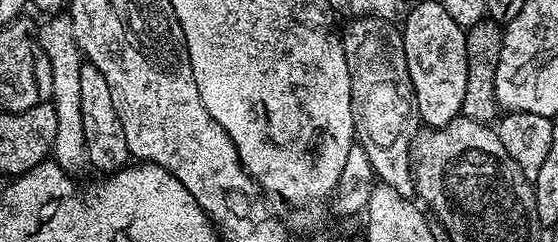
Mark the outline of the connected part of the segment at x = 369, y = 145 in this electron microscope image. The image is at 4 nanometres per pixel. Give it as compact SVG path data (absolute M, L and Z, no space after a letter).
M353 18L348 23L340 37L351 80L351 114L356 139L364 145L373 176L384 187L406 198L412 197L415 189L409 147L419 124L415 119L411 74L407 70L400 31L380 18Z

